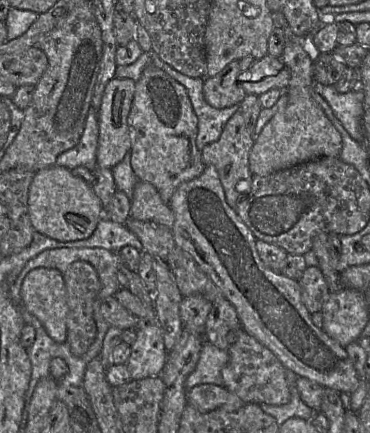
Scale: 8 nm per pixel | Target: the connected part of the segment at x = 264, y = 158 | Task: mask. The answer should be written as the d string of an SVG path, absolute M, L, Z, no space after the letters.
M292 32L288 35L281 56L282 62L291 72L289 84L283 92L288 97L287 105L277 112L255 137L249 154L252 175L267 176L321 157L340 157L341 135L311 96L314 79L312 50L308 41L309 37L298 37Z

